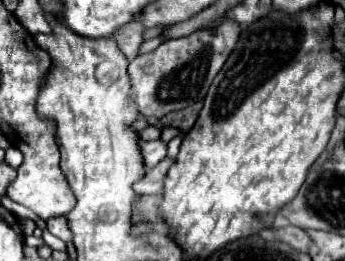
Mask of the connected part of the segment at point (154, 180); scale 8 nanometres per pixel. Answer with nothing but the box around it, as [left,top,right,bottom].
[133,157,175,195]

